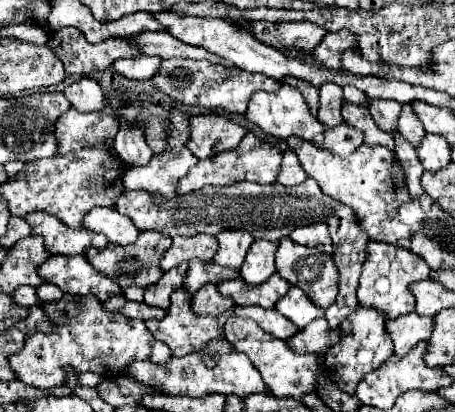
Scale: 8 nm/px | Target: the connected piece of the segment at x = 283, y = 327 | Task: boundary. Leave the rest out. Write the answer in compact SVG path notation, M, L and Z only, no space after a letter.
M236 306L234 316L252 318L266 334L272 334L274 338L280 340L286 340L298 332L298 328L292 326L292 322L288 322L288 318L284 318L282 314L276 314L276 310L264 310L258 306L246 306L246 308Z

